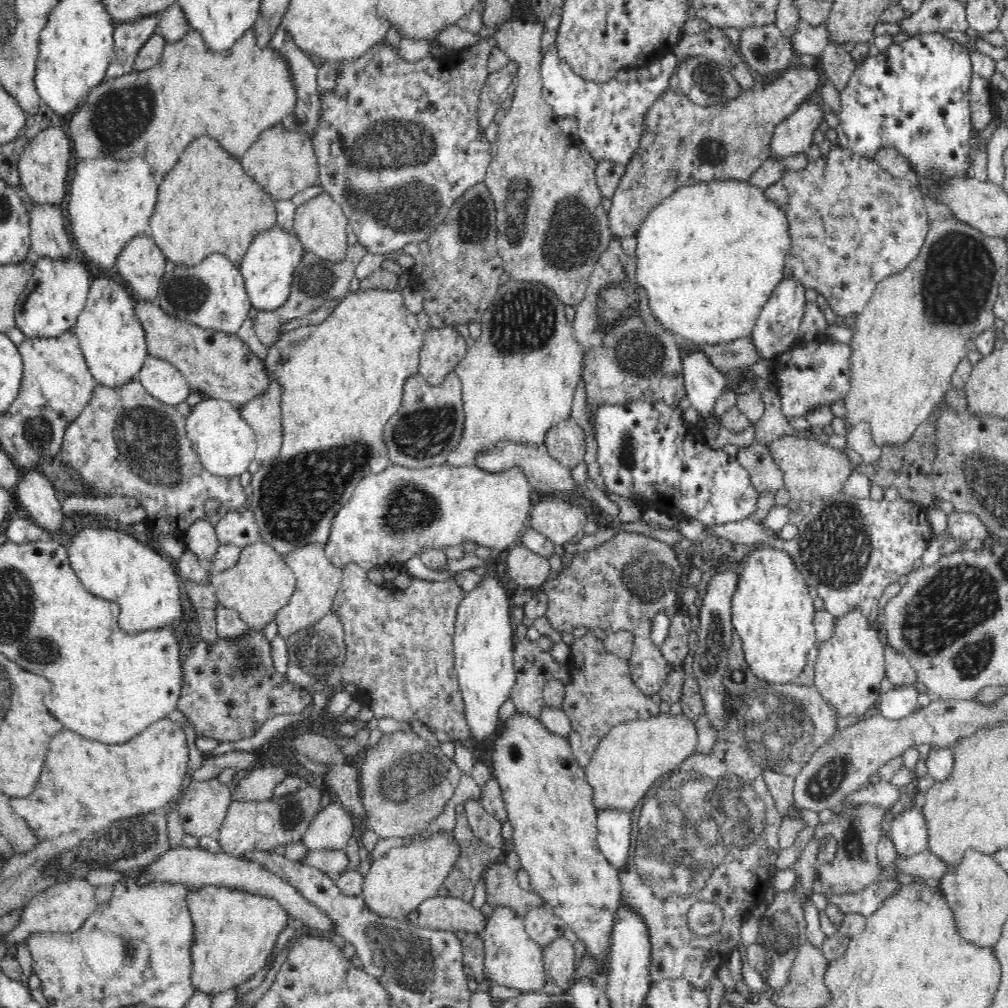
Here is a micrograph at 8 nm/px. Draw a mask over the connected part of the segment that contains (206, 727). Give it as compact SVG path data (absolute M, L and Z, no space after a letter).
M248 626L242 634L226 636L226 638L223 636L216 636L214 639L202 638L200 642L196 642L196 645L193 646L190 651L190 656L185 657L183 665L186 668L186 679L177 708L185 713L189 722L195 727L195 732L198 737L210 738L210 740L214 740L214 742L236 742L236 740L242 740L242 738L253 737L268 718L273 717L276 714L297 715L298 713L302 713L307 706L307 703L312 700L311 695L306 692L303 687L294 682L289 682L284 675L279 674L278 671L276 671L271 640L265 635L265 630L261 627Z

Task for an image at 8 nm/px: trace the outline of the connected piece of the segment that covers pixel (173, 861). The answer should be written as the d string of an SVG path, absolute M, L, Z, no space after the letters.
M178 845L160 854L154 862L140 867L136 874L136 880L140 885L153 883L178 884L186 888L188 893L199 891L207 885L216 885L272 897L278 900L282 907L290 911L292 918L300 919L308 927L322 931L328 930L328 933L331 933L329 930L330 921L323 917L316 906L306 901L297 889L287 884L278 875L266 870L257 860L234 857L223 849L212 853L200 846L184 848L182 845Z

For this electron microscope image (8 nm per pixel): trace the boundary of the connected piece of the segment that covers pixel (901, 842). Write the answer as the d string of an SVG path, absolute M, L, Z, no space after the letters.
M914 801L914 806L904 808L902 812L896 814L896 817L890 822L891 835L893 836L897 852L901 854L916 854L920 852L922 848L926 847L928 840L928 821L923 811L923 806L917 806Z

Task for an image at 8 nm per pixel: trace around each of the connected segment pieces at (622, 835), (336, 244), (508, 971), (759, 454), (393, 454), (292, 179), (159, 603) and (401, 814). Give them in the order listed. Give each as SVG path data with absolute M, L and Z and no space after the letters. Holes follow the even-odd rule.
M612 806L596 810L597 845L616 869L626 867L629 850L631 813Z
M326 193L306 200L294 210L292 231L298 235L306 250L313 251L317 256L330 261L338 261L344 257L347 248L347 226L347 218L342 212L342 207Z
M496 907L485 921L481 936L485 947L485 974L493 982L517 987L522 992L542 990L544 971L541 947L528 937L522 916L518 916L510 908Z
M756 441L749 447L742 448L742 452L736 458L749 472L754 488L758 492L768 490L778 493L784 489L783 473L774 463L766 445Z
M453 369L446 372L440 383L428 383L419 372L410 374L404 382L402 404L384 428L390 463L412 470L445 465L465 433L466 416L461 380Z
M282 121L262 130L240 159L246 174L262 186L274 200L290 201L294 195L318 184L319 162L310 133L297 130L297 127L285 126Z
M88 522L66 540L66 560L90 594L119 604L119 625L124 630L144 630L170 622L177 625L182 612L176 570L157 549L120 528Z
M414 732L390 734L380 738L376 746L359 755L358 796L362 805L361 822L374 830L379 838L406 838L434 824L434 814L440 814L442 802L454 794L462 771L444 751L435 748ZM430 792L430 802L426 800Z

